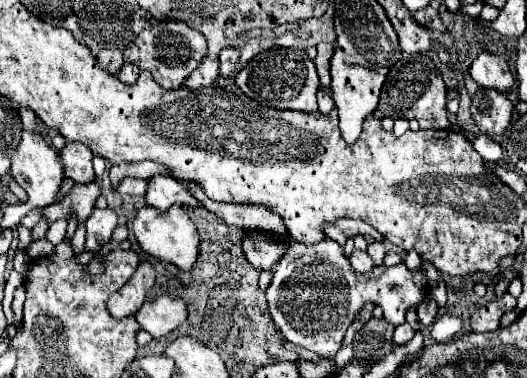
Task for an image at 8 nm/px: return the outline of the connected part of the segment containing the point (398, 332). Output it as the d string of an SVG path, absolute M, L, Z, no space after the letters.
M405 322L405 324L401 324L401 326L395 328L393 342L395 342L395 344L407 344L407 342L413 338L413 334L415 334L415 330Z

